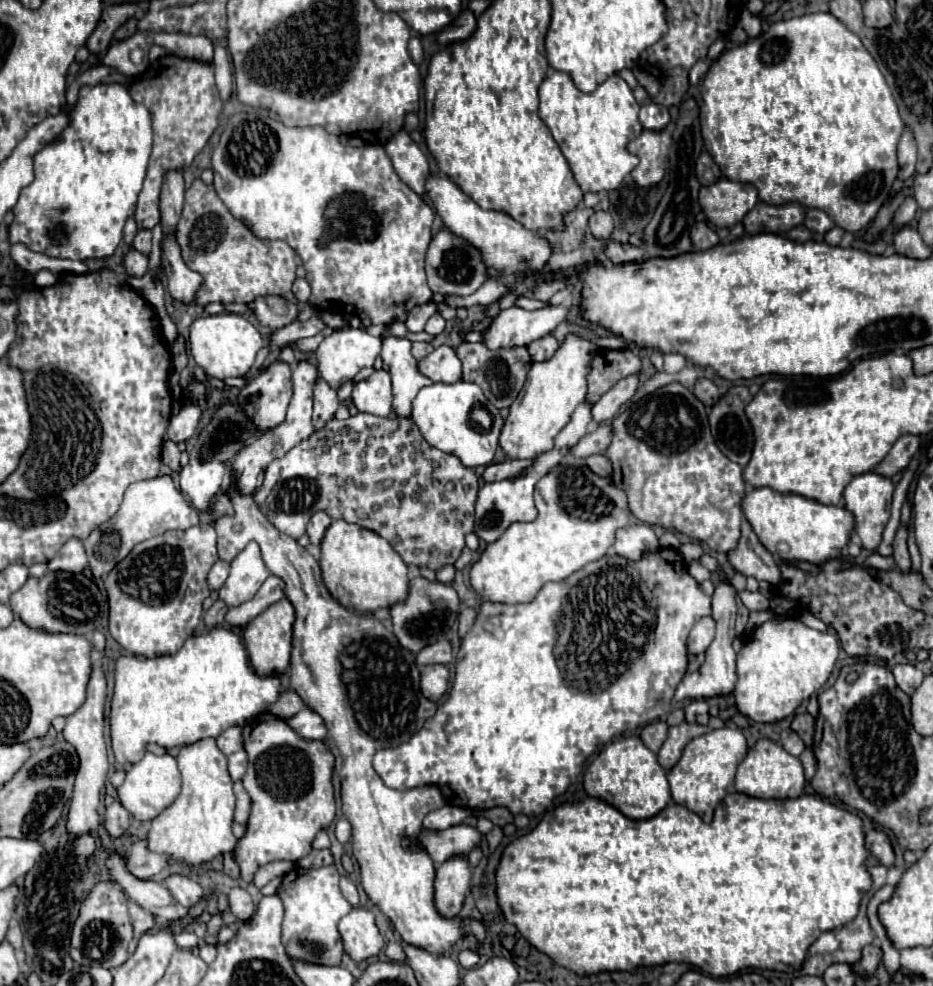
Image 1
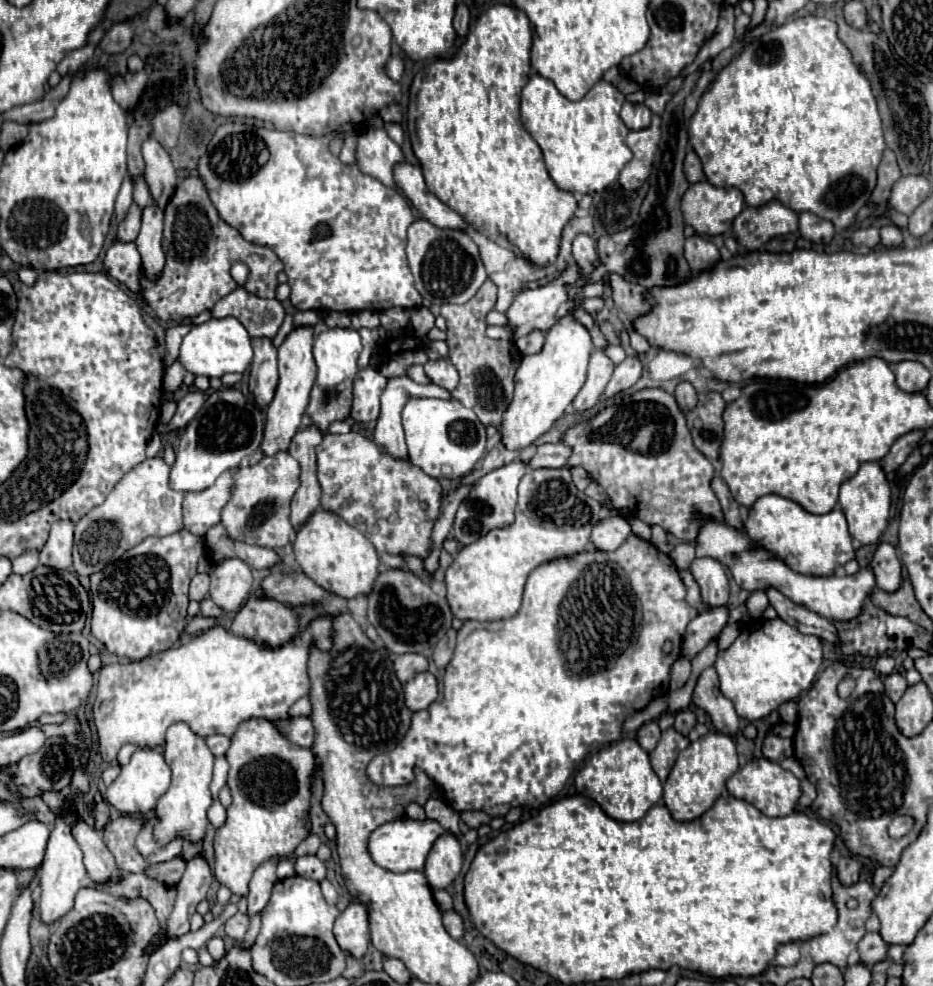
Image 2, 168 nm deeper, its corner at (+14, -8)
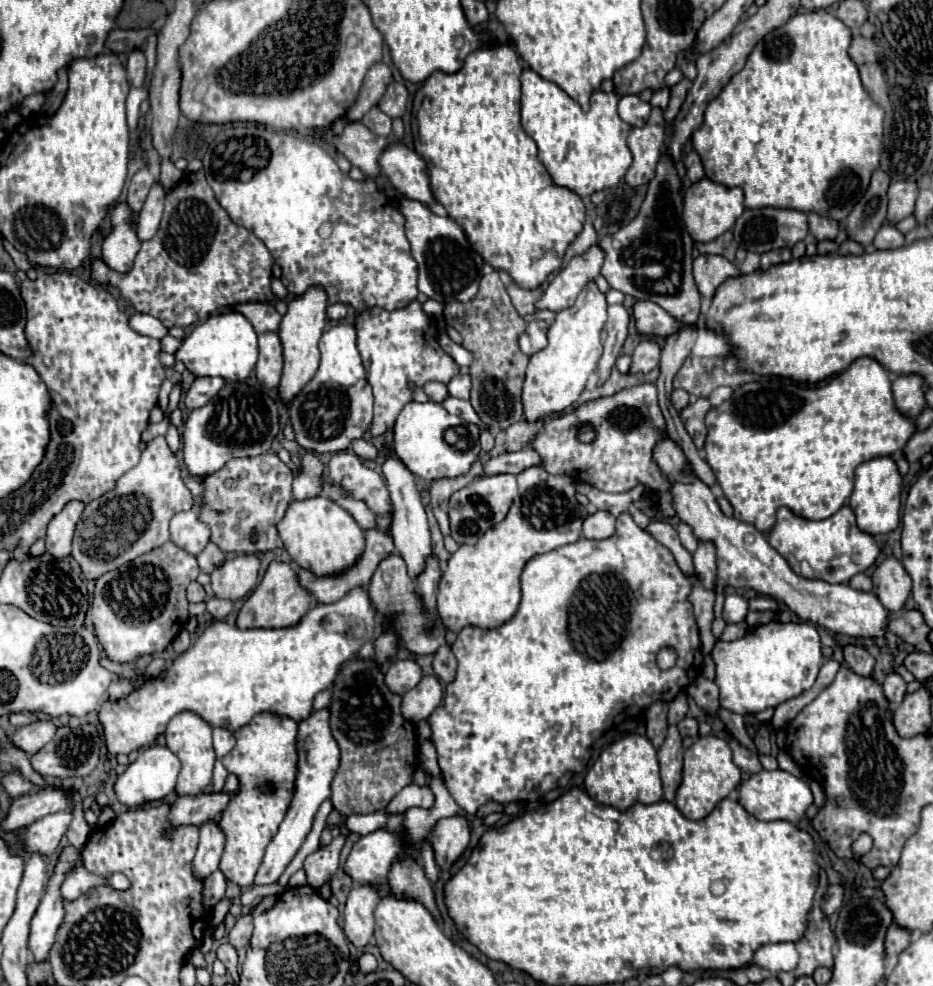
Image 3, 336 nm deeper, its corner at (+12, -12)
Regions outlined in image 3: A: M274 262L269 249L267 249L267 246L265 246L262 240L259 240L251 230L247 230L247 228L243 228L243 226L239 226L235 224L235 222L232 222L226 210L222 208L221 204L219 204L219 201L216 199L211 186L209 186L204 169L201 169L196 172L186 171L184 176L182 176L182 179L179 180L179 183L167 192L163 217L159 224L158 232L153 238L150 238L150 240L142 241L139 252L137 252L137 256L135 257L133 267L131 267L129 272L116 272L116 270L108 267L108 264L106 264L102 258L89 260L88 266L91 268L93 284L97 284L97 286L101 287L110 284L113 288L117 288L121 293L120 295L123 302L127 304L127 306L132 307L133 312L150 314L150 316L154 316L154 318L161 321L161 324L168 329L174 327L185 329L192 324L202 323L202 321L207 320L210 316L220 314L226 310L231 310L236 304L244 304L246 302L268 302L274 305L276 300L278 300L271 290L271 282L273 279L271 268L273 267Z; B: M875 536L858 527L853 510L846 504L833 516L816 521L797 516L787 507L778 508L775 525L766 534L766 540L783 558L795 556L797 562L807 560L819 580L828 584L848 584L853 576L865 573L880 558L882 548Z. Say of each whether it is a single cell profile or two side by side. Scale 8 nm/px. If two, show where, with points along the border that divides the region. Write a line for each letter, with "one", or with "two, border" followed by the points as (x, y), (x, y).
A: one
B: one

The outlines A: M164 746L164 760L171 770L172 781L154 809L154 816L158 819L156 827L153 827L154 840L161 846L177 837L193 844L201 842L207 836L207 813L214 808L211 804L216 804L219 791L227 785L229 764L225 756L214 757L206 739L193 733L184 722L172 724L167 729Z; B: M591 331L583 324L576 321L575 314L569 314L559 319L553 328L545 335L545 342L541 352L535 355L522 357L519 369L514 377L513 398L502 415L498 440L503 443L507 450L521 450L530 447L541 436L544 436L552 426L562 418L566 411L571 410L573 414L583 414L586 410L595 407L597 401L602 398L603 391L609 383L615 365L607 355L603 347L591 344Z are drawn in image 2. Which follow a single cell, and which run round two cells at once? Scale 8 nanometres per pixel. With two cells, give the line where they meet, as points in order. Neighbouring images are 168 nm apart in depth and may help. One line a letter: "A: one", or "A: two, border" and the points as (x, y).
A: two, border (215, 757), (209, 785), (209, 791), (215, 799)
B: two, border (596, 347), (589, 355), (585, 381), (569, 404), (569, 409)

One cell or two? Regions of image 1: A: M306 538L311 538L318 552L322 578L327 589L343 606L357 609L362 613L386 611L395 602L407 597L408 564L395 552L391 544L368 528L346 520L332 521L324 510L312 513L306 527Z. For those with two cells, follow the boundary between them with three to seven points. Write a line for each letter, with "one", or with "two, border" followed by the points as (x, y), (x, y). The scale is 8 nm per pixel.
A: two, border (332, 521), (323, 533), (320, 544), (316, 547)

